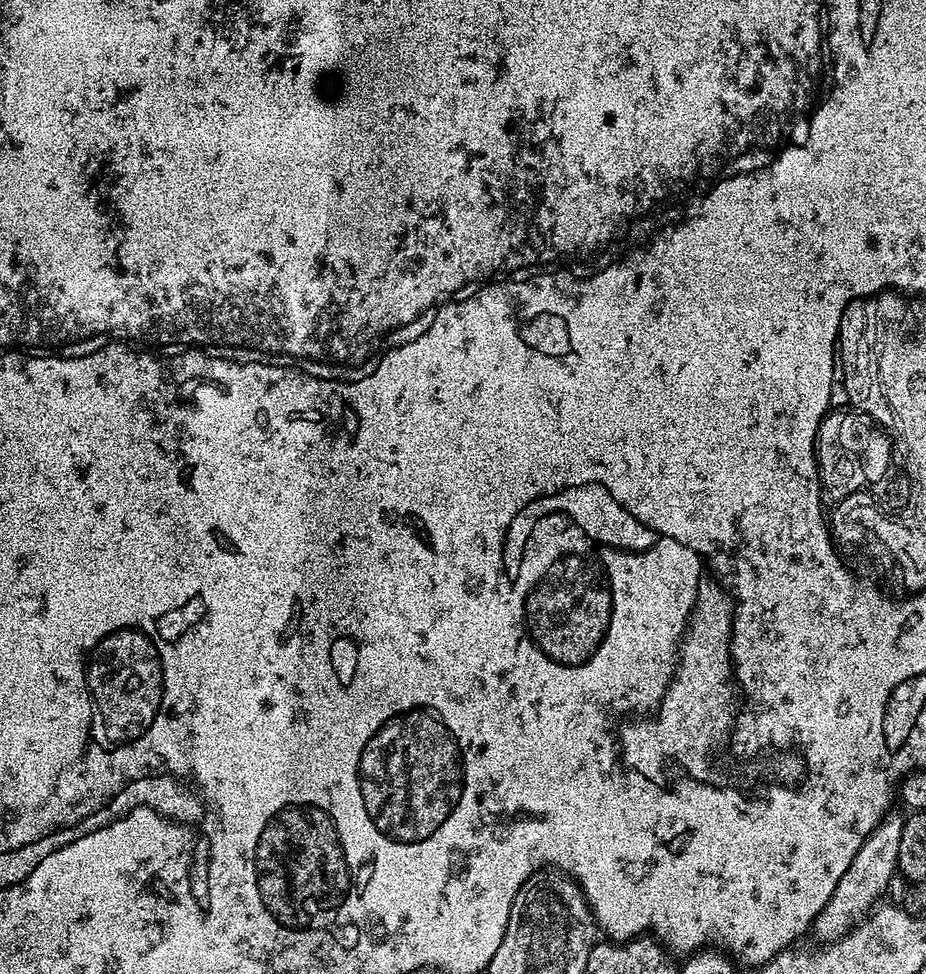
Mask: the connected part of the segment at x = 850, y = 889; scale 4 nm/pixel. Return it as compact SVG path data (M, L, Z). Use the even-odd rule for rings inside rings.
M890 810L887 815L880 820L878 826L867 836L866 841L856 855L842 878L838 880L838 886L835 887L834 894L830 900L816 915L812 927L822 942L831 942L838 940L848 931L861 922L872 909L879 903L880 897L889 886L893 876L895 878L898 866L898 842L902 838L902 826L904 825L905 815Z

